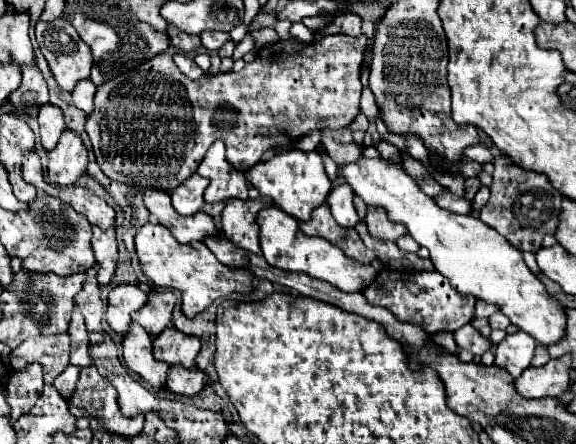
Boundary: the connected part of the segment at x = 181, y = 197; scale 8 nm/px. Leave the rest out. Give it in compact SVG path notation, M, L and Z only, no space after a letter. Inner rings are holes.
M198 173L190 175L190 179L186 179L184 183L180 183L174 191L172 191L172 207L180 213L180 215L194 215L200 211L200 207L204 205L204 189L208 187L208 179L200 177Z

